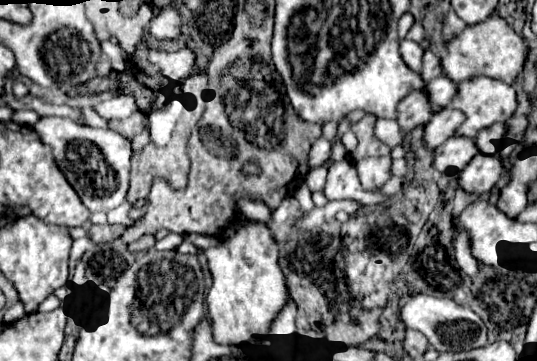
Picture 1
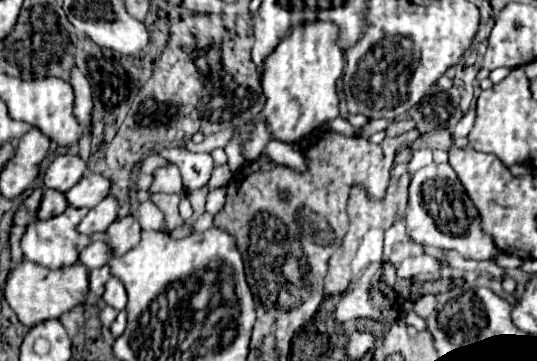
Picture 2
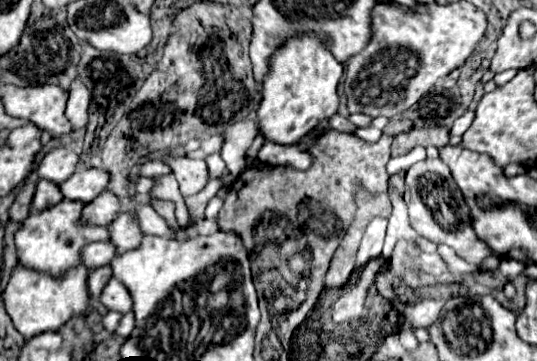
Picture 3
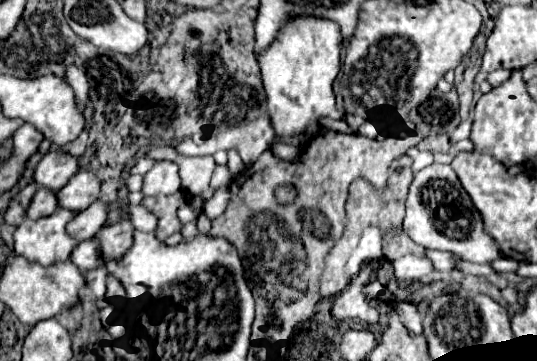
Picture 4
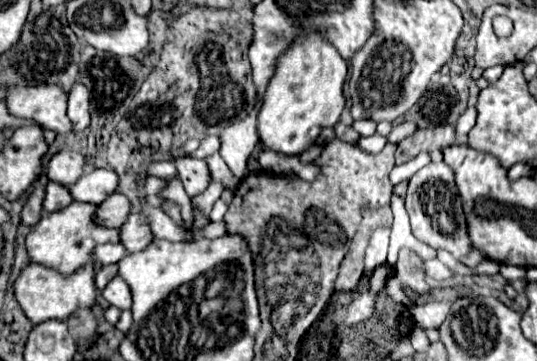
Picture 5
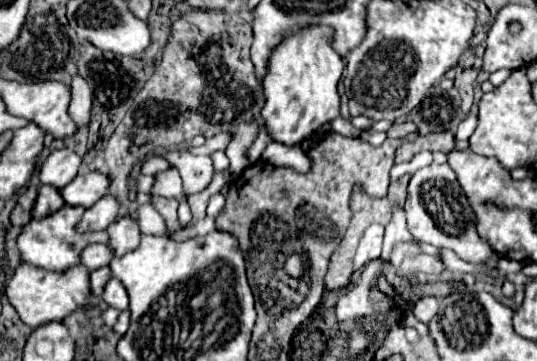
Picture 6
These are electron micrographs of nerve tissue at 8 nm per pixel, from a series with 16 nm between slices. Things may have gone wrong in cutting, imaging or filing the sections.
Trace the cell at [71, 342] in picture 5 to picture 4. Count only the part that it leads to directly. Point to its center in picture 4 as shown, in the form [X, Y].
[48, 348]

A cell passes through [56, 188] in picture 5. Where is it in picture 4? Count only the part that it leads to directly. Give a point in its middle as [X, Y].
[45, 203]

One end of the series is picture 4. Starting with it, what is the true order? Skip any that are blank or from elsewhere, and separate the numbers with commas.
4, 1, 2, 6, 3, 5

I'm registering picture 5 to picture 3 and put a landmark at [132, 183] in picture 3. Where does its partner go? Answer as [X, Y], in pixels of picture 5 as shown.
[138, 184]

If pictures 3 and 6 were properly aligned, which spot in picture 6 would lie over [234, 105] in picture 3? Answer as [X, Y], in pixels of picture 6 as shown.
[237, 106]

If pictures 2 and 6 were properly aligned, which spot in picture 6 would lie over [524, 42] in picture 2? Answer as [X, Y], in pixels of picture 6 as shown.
[522, 44]

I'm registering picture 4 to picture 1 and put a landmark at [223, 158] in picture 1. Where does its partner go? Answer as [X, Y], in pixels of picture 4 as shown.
[312, 207]

